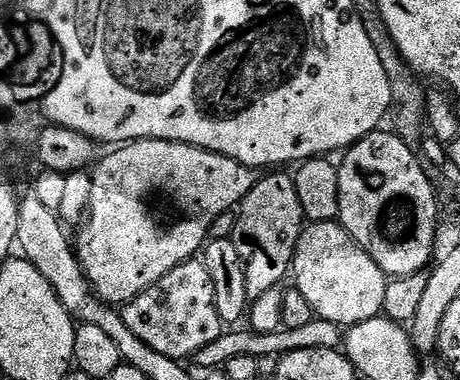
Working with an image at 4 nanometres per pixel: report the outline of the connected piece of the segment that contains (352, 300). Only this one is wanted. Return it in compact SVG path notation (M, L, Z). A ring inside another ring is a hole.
M337 221L315 222L303 229L294 253L293 278L315 315L334 326L349 328L382 314L388 275Z

